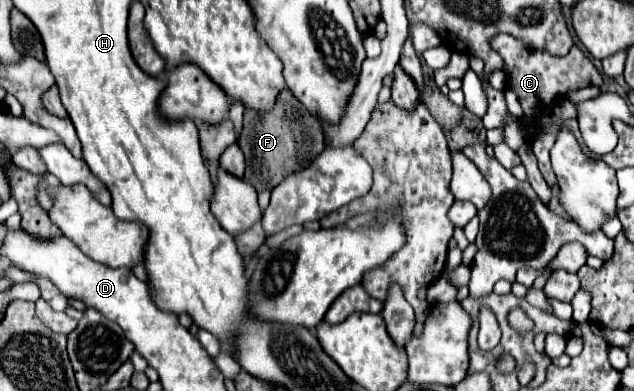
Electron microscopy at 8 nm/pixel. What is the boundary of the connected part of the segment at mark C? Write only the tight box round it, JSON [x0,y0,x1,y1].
[491,34,603,124]

